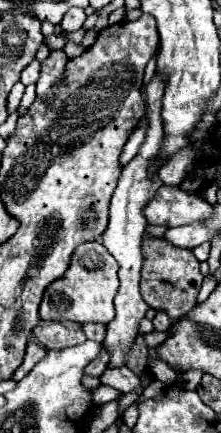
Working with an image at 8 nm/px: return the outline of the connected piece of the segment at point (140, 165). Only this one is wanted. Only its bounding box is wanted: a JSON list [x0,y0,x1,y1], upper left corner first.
[102,72,164,368]

